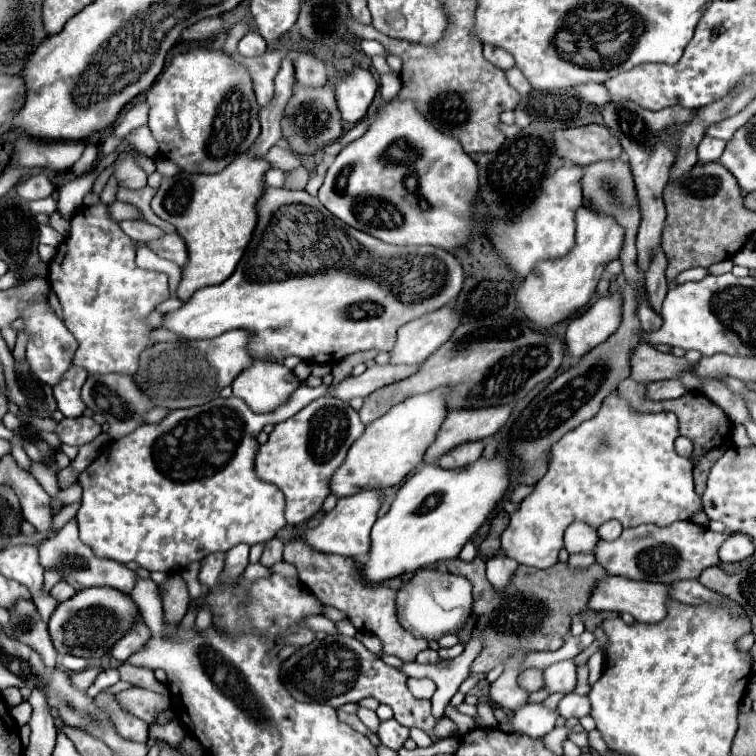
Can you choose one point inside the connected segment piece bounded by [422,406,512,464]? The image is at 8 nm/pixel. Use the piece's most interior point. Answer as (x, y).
(460, 426)

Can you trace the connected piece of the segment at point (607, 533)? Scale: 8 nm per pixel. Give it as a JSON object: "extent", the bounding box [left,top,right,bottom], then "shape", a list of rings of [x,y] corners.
{"extent":[597,521,623,541],"shape":[[[609,521],[600,526],[597,533],[600,539],[613,541],[620,536],[622,531],[623,527],[618,521]]]}

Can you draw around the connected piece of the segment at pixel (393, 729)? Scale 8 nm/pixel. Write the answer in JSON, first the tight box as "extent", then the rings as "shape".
{"extent":[378,718,410,750],"shape":[[[394,718],[380,722],[380,730],[378,730],[378,738],[384,746],[392,748],[392,750],[400,750],[404,746],[404,742],[408,740],[410,730],[404,728],[402,724],[398,724]]]}

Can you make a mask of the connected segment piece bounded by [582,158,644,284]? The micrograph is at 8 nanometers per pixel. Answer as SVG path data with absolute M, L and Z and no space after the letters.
M616 158L616 160L600 160L594 164L588 164L582 168L582 194L584 194L584 206L590 206L592 210L598 210L600 214L612 216L622 228L624 228L624 244L620 252L620 262L626 274L628 282L642 284L642 272L636 266L636 232L640 226L640 210L638 210L638 196L634 178L630 172L630 164Z

